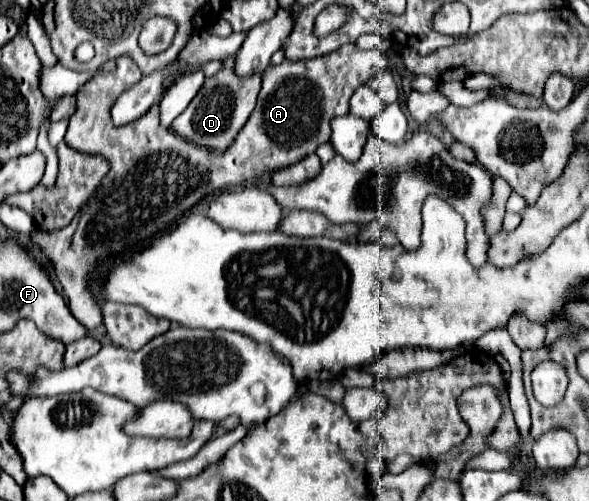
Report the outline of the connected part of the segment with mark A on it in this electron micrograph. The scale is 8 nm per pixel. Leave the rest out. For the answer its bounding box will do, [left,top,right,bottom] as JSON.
[32,43,386,331]

